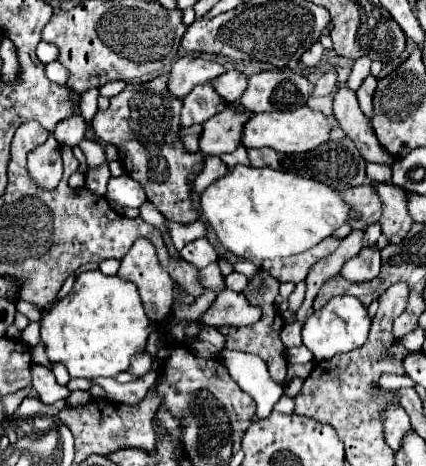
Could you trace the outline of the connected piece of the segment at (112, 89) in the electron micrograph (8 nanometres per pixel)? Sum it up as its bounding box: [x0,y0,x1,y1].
[100,81,126,98]

